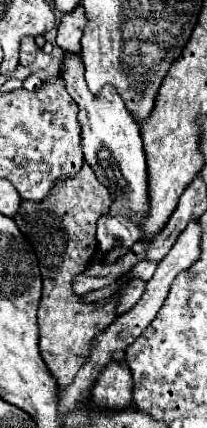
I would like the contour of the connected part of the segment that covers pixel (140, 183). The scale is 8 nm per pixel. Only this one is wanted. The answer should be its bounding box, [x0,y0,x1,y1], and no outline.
[61,56,149,248]

